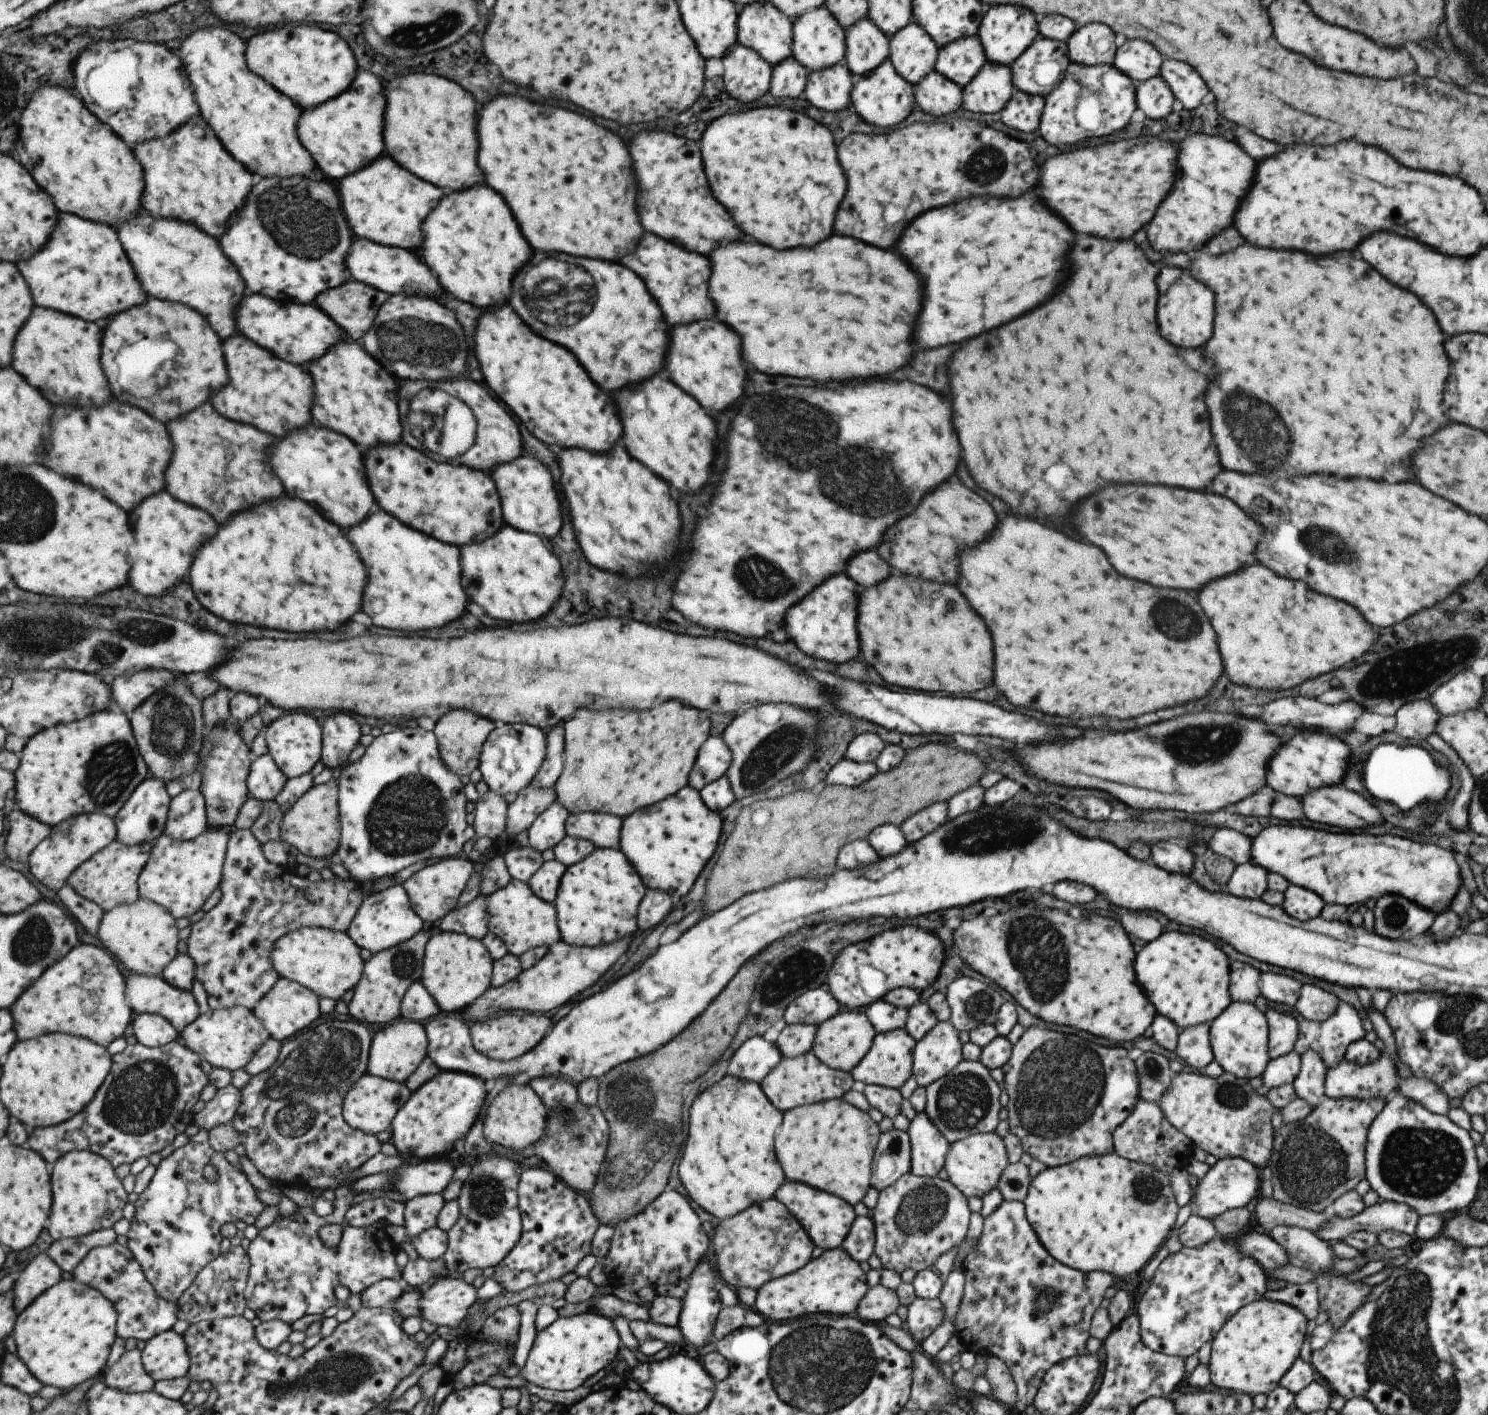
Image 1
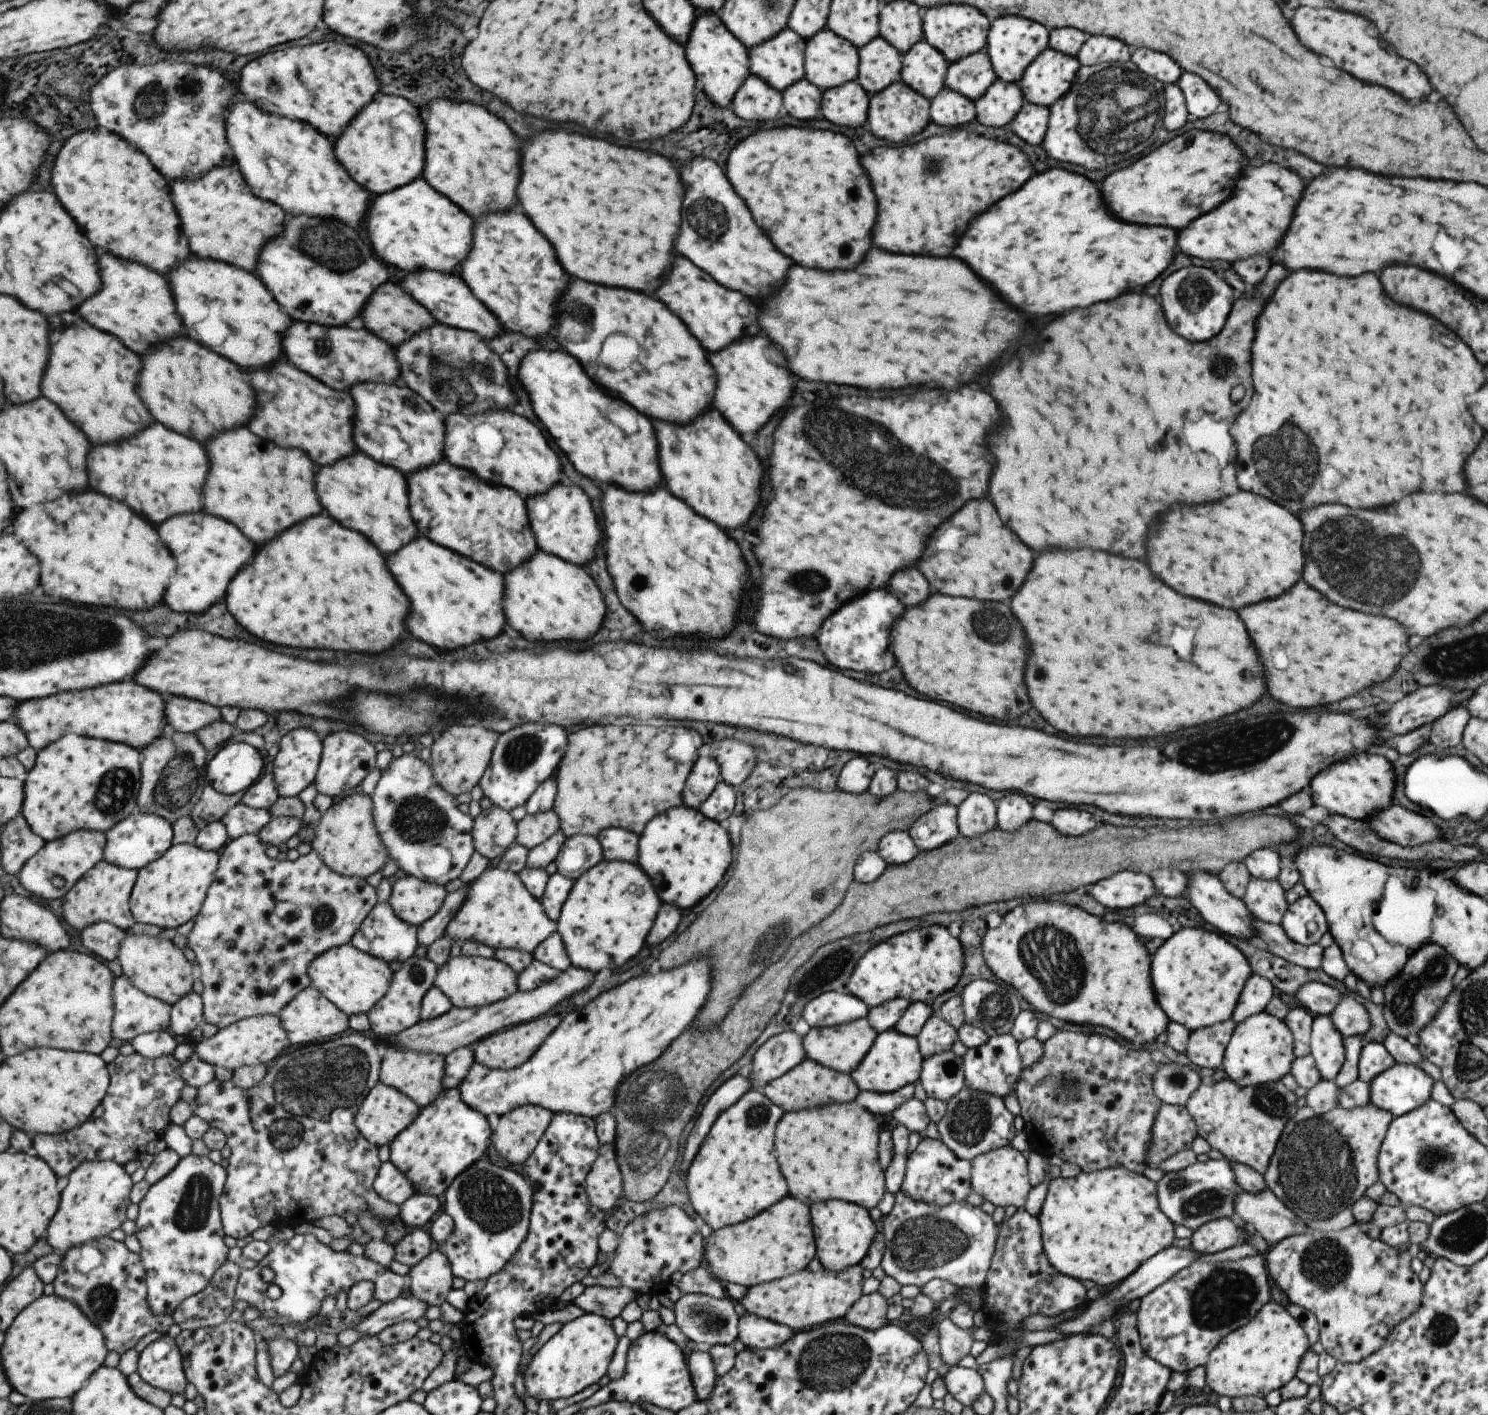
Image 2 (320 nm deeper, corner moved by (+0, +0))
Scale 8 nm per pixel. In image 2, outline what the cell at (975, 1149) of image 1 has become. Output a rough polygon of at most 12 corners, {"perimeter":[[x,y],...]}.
{"perimeter":[[1010,1145],[969,1161],[971,1192],[995,1207],[1024,1207],[1024,1156]]}

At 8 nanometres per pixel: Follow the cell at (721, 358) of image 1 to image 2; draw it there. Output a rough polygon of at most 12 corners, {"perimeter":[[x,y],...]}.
{"perimeter":[[763,334],[707,360],[713,408],[755,434],[793,394],[779,346]]}

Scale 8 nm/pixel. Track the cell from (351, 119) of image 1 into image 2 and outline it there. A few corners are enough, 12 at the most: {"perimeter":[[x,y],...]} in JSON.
{"perimeter":[[381,94],[337,158],[377,196],[425,170],[421,110]]}

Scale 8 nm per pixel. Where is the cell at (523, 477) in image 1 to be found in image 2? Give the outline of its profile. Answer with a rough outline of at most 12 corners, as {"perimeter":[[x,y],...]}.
{"perimeter":[[552,486],[524,499],[539,551],[585,566],[601,530],[589,498]]}

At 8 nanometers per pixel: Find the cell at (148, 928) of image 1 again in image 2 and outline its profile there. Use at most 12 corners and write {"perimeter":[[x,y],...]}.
{"perimeter":[[126,933],[117,960],[136,988],[171,1005],[193,992],[172,940]]}

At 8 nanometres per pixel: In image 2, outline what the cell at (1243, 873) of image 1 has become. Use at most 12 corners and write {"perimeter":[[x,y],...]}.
{"perimeter":[[1250,877],[1241,902],[1254,918],[1280,924],[1287,909],[1277,880]]}

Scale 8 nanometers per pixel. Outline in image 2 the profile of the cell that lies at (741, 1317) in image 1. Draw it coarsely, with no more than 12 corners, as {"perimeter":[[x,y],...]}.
{"perimeter":[[754,1316],[737,1318],[746,1348],[773,1348],[789,1340],[788,1327]]}

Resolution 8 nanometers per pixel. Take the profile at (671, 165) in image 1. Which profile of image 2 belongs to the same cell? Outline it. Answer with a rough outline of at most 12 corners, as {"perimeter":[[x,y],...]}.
{"perimeter":[[697,158],[675,250],[717,284],[765,298],[791,260],[723,170]]}

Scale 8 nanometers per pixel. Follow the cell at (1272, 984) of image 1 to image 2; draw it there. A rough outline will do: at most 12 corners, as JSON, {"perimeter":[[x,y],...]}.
{"perimeter":[[1303,982],[1293,994],[1313,1017],[1329,1015],[1341,996],[1321,982]]}

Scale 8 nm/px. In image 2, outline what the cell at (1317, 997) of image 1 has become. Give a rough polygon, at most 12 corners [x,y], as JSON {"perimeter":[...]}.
{"perimeter":[[1342,995],[1329,1012],[1342,1038],[1363,1037],[1365,1008]]}

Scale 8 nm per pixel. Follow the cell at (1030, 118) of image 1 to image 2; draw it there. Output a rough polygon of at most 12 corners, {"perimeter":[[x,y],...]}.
{"perimeter":[[1024,100],[1009,128],[1040,146],[1048,108]]}

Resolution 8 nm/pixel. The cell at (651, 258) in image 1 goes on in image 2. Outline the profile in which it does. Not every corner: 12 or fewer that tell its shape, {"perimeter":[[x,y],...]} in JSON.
{"perimeter":[[685,258],[655,294],[709,352],[761,330],[753,302]]}

